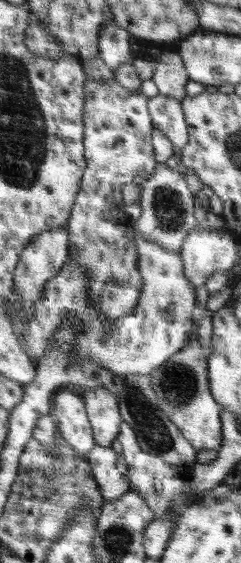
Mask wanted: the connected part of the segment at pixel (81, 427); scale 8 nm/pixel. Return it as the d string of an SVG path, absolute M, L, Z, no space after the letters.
M62 391L54 397L53 405L52 415L60 434L74 448L74 452L87 455L95 443L83 397L72 391Z

